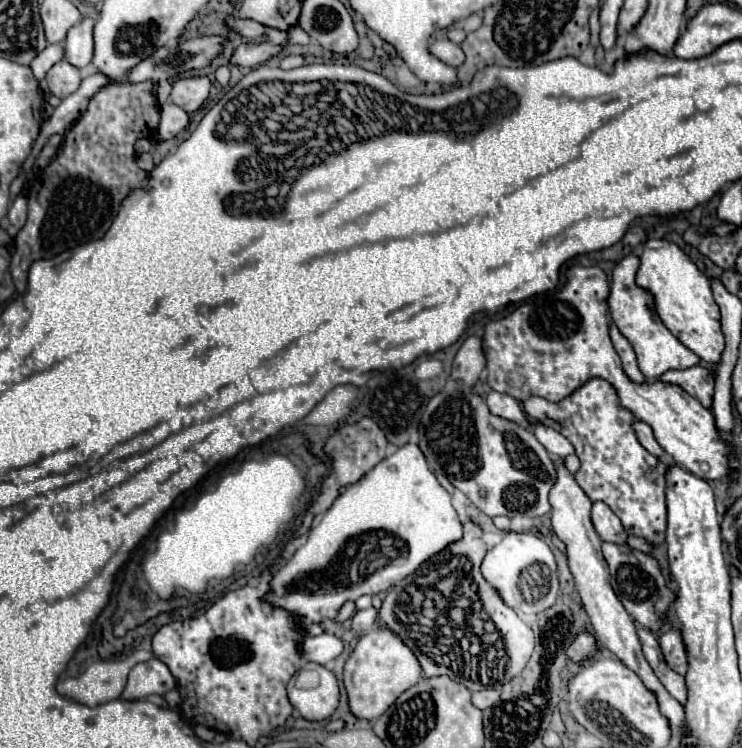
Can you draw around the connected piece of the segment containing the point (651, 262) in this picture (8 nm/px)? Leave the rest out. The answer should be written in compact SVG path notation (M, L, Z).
M649 240L641 252L637 282L641 288L647 288L653 294L659 318L675 336L701 360L719 364L721 352L725 350L725 336L719 324L719 306L713 300L709 278L697 270L689 256L673 242Z

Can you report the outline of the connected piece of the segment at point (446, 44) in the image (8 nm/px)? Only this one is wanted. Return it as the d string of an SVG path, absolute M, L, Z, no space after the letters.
M447 38L435 40L435 42L431 44L431 52L433 52L441 62L445 62L445 64L449 64L449 66L453 66L453 68L461 66L463 60L465 60L463 50L461 50L457 44L449 42Z

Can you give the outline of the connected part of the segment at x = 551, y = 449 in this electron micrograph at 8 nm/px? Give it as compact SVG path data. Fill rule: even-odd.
M539 424L533 432L535 432L537 440L547 448L547 452L549 452L549 454L565 458L566 456L575 453L575 449L572 444L567 438L565 438L565 436L563 436L563 434L559 434L557 430L553 430L553 428L549 428L549 426Z

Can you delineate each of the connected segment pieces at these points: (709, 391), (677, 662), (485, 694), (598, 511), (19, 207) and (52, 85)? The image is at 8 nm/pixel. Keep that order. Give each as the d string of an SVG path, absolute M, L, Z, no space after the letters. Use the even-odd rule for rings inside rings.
M693 366L687 370L669 370L661 376L661 382L681 386L687 394L697 398L705 408L711 408L715 380L707 368Z
M675 628L675 630L669 630L665 632L661 638L659 638L659 644L663 648L663 654L665 654L665 662L681 676L687 674L687 652L685 652L685 644L683 644L683 638L681 638L681 630Z
M483 690L483 692L473 692L473 704L481 710L491 708L499 700L499 690Z
M593 502L591 508L591 522L595 526L597 536L603 542L615 542L615 544L625 544L627 532L621 524L621 520L611 512L611 508L605 502Z
M19 194L19 196L13 200L7 218L9 218L9 222L11 222L11 230L13 230L13 232L17 232L17 230L23 228L25 220L27 220L27 198L25 198L23 194Z
M59 60L49 72L47 72L47 84L51 94L65 98L69 94L73 94L79 84L81 84L81 76L79 76L79 68L71 66L67 60Z

